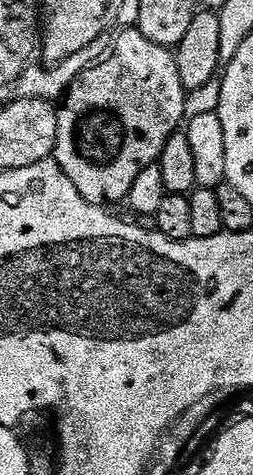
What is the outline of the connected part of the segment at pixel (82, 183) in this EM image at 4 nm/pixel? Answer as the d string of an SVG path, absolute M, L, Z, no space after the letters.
M136 29L122 30L117 36L119 36L118 39L113 43L113 56L110 59L109 56L102 58L101 62L84 71L65 92L63 102L57 112L57 150L55 152L57 164L63 169L63 173L68 179L73 182L75 189L79 189L79 193L87 202L103 208L108 208L109 203L124 204L128 200L131 185L135 185L135 177L139 177L139 173L143 173L143 169L154 166L160 160L167 141L173 135L178 134L179 128L186 118L185 98L187 92L179 81L176 54L168 47L155 45L155 41L147 41L147 37L143 37L143 33Z

